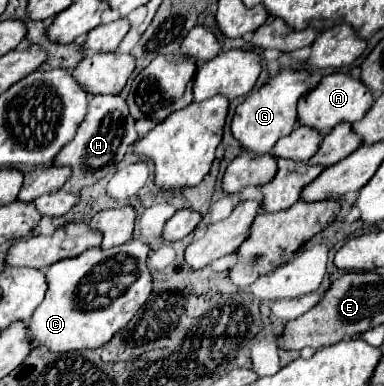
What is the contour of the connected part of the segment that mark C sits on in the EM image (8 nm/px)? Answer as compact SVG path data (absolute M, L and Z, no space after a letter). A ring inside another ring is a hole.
M130 239L128 243L112 249L88 249L80 253L80 257L70 257L58 261L48 267L46 271L46 297L40 307L34 311L32 319L28 321L28 341L36 347L44 347L50 353L66 353L66 351L80 351L80 349L98 349L108 343L120 329L128 325L128 321L136 315L136 311L146 303L152 277L146 267L146 255L150 247L140 239ZM114 281L120 281L114 285ZM80 285L104 285L116 287L122 291L112 303L104 309L84 311L78 305L78 287Z

